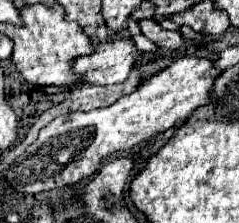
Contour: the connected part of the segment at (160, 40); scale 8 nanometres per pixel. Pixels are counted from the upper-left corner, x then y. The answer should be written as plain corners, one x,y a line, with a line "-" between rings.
139,20
139,28
157,46
175,50
183,44
183,38
177,30
163,30
155,20

